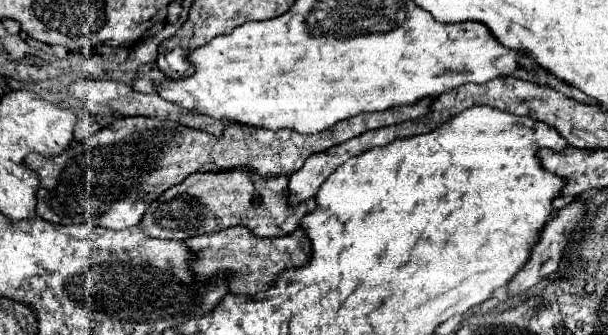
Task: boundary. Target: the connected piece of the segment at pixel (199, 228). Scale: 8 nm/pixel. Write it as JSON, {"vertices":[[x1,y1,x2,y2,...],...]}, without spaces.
{"vertices":[[247,170,229,174,189,174,181,184,171,186,145,210,139,228,151,238,187,240,191,236,217,232,231,226,249,226,255,236,277,238,291,234,305,212,315,208,315,200,301,202,297,206,287,204,287,184,289,176,281,178,261,178,259,174,249,174]]}

